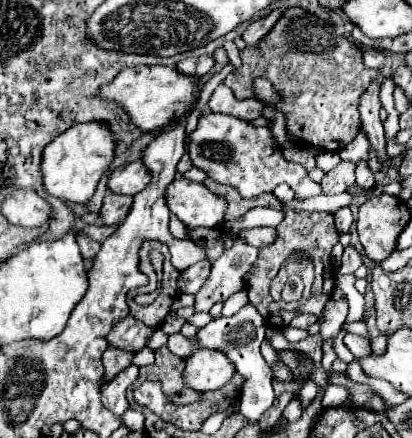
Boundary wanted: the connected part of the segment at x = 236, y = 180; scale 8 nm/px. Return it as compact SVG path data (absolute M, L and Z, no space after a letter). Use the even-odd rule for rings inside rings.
M220 113L202 115L198 119L198 127L188 135L188 155L194 167L202 169L210 179L234 187L244 199L252 199L260 193L272 193L280 183L290 185L298 201L322 193L320 185L308 177L302 165L290 163L282 157L268 127L254 127L238 117Z

